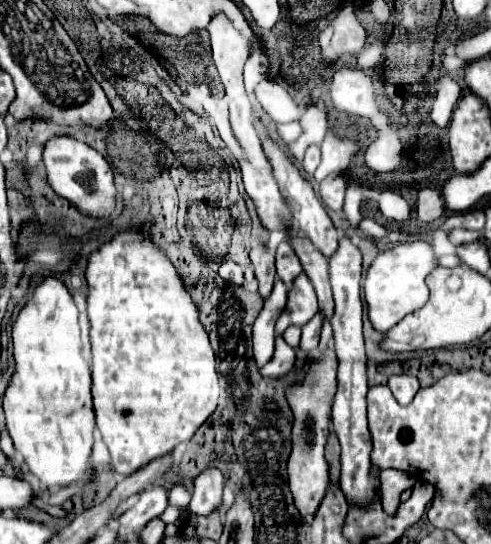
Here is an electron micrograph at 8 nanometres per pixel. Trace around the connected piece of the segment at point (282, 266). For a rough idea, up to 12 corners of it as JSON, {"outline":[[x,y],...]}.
{"outline":[[287,241],[279,243],[277,275],[287,285],[303,271]]}

